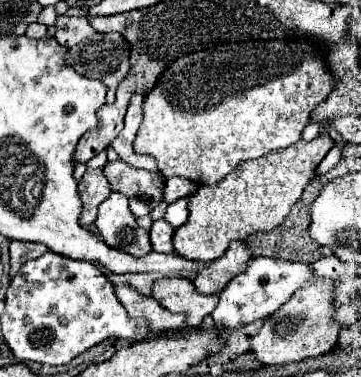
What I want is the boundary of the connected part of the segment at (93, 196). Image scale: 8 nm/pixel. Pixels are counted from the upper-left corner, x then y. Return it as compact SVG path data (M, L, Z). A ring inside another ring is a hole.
M101 168L87 170L83 180L77 186L77 192L79 192L81 202L83 202L83 212L79 216L79 224L81 226L91 226L97 218L99 204L111 194L111 186L109 186L107 178L103 176Z

